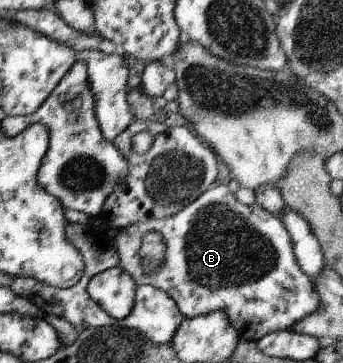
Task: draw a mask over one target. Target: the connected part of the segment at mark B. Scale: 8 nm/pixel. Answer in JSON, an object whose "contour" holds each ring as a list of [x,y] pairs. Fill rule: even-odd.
{"contour":[[[227,185],[211,187],[174,215],[118,228],[110,241],[120,257],[118,266],[129,272],[137,286],[152,284],[165,291],[177,303],[184,319],[218,308],[227,309],[232,327],[245,340],[257,342],[266,334],[290,330],[296,322],[320,307],[321,298],[316,282],[301,270],[293,250],[293,240],[282,219],[257,203],[243,204]],[[148,232],[160,233],[166,244],[165,261],[157,272],[146,272],[137,255],[142,238]]]}

